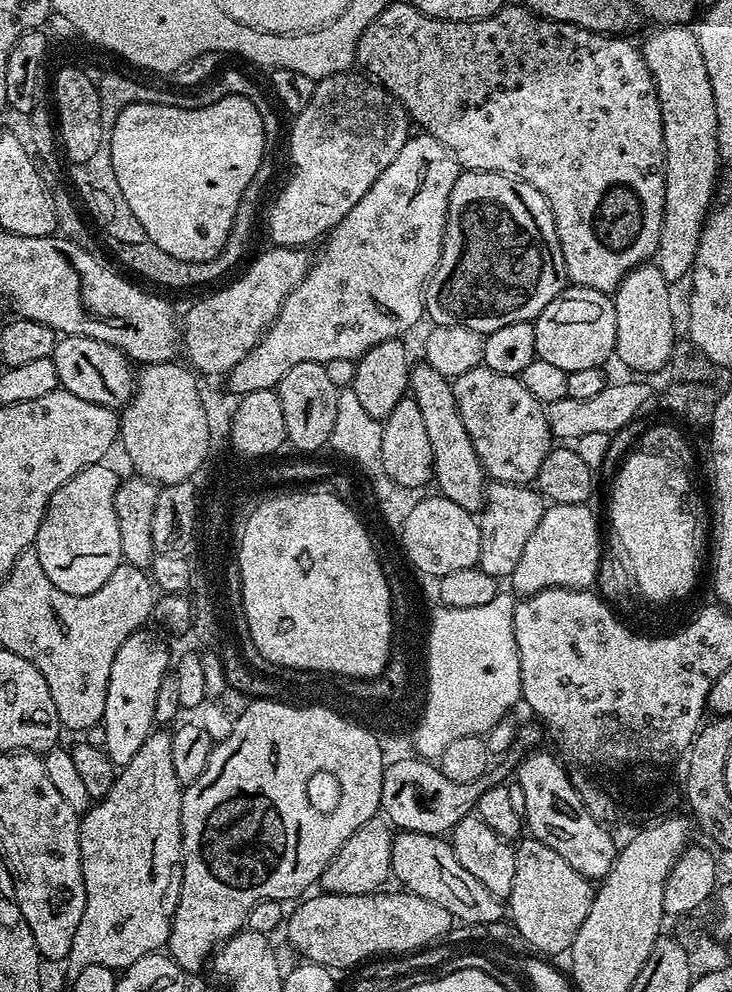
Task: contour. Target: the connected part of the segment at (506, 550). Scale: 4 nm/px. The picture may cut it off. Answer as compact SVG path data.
M492 480L484 489L484 502L478 513L482 538L478 566L486 570L486 574L497 578L511 577L530 534L534 534L538 522L542 522L545 507L546 501L535 487Z

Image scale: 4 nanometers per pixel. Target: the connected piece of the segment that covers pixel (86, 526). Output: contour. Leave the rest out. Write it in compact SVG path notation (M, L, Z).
M101 462L86 466L81 472L74 474L74 478L70 478L62 486L58 486L58 490L54 490L46 514L42 518L42 526L38 526L38 534L34 545L34 551L38 554L38 562L42 562L42 570L46 570L46 578L50 578L50 582L54 582L54 586L58 586L58 590L66 590L66 594L74 594L75 596L94 594L94 590L101 588L106 582L106 578L110 578L110 574L114 574L116 567L122 563L122 534L118 534L118 514L114 514L116 487L120 485L121 477L116 476L115 470L107 468L106 465L107 463Z

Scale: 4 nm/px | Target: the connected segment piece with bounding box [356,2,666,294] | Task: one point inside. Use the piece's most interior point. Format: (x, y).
(574, 113)

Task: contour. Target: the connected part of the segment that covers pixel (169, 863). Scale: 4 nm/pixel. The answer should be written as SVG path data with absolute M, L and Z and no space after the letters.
M153 730L148 735L146 742L142 742L138 754L130 758L128 764L123 765L117 771L116 781L110 786L110 790L101 800L95 801L88 811L80 816L80 837L78 846L80 847L80 861L82 862L82 878L86 886L86 910L82 910L82 922L78 922L78 930L74 930L74 942L70 946L70 954L66 961L69 973L75 974L82 971L86 966L106 966L113 970L125 970L140 958L146 955L159 953L167 945L168 935L172 929L169 909L164 909L164 895L168 892L168 887L173 887L172 871L177 871L182 860L182 837L180 834L180 823L182 822L182 798L184 788L178 782L178 773L174 771L174 761L170 746L172 745L172 732L168 730Z

